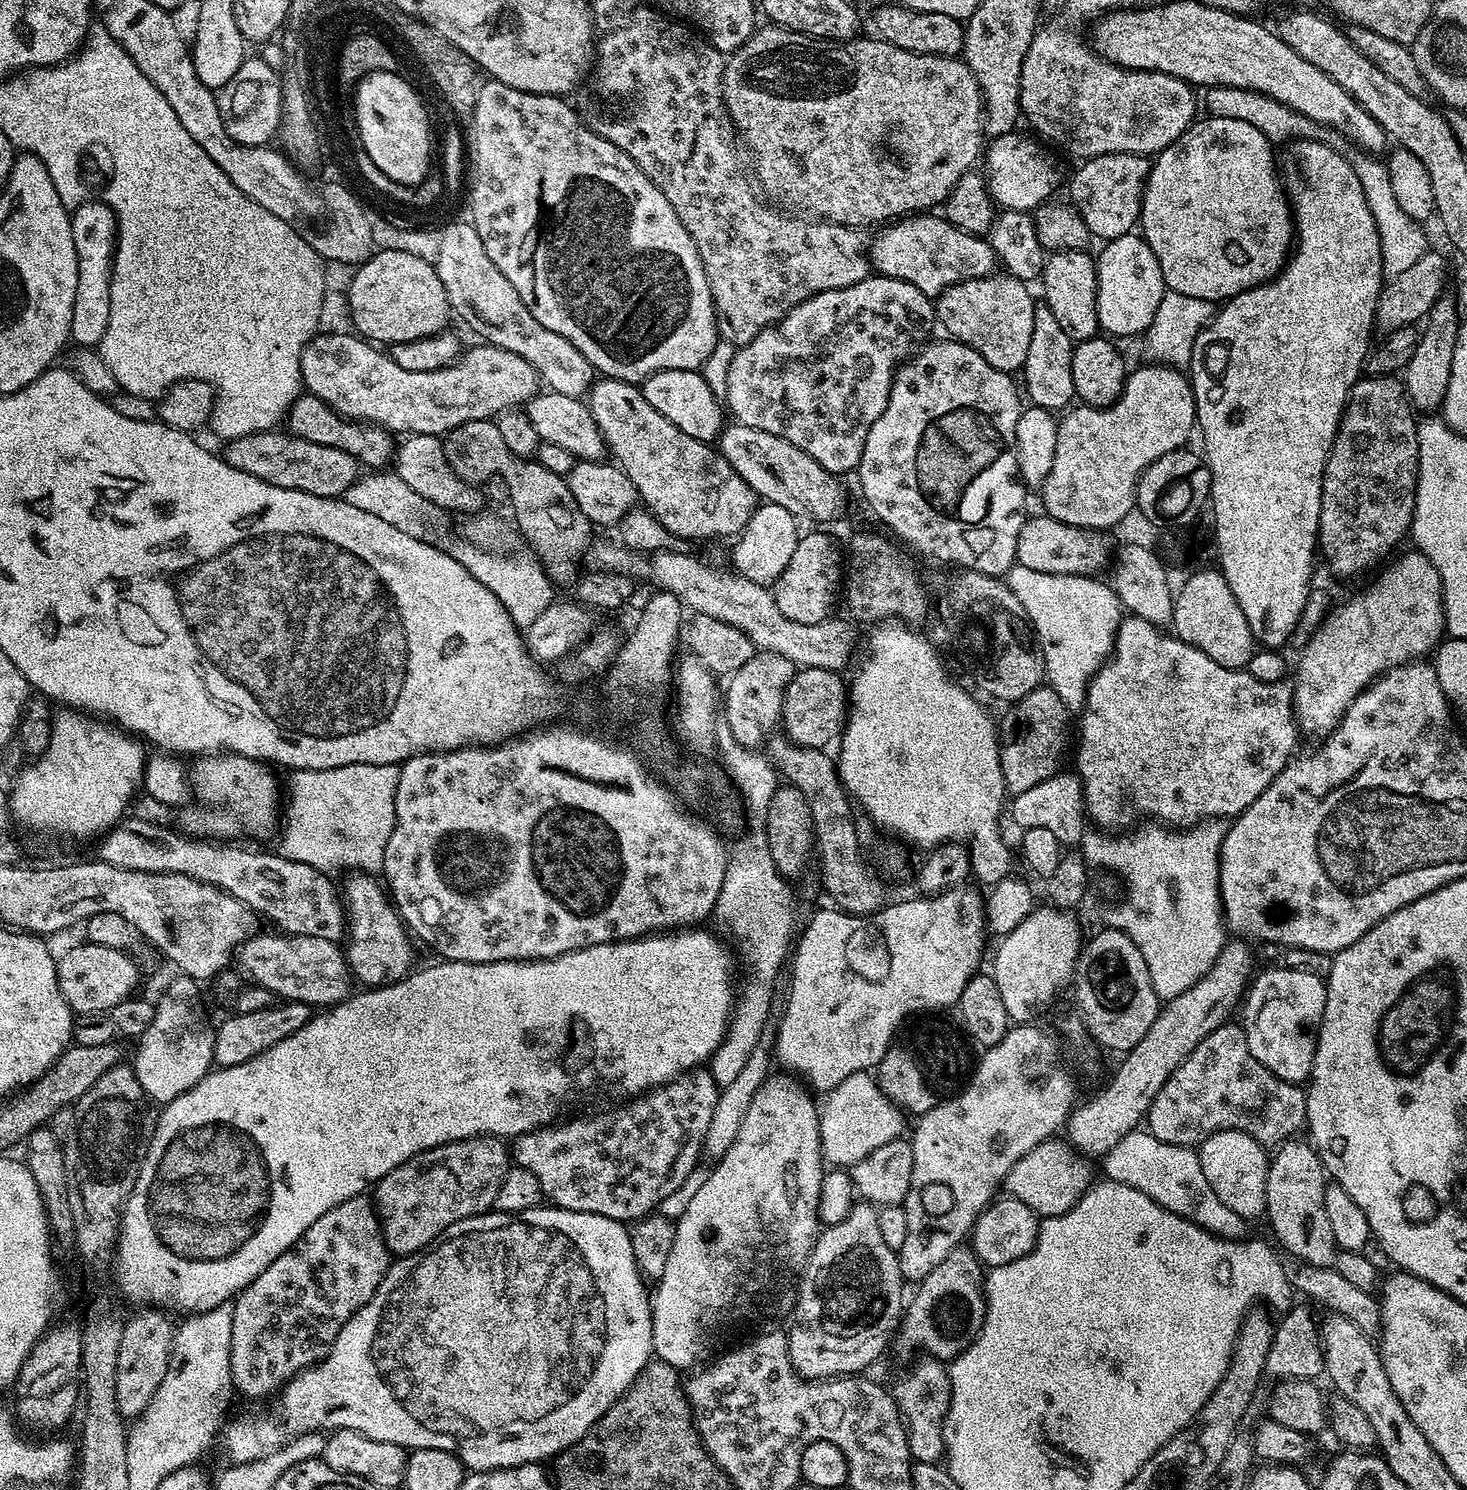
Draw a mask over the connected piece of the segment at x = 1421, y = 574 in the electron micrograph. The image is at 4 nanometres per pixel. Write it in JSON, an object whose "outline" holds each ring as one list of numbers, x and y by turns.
{"outline":[[1411,551,1405,556,1397,555,1397,560,1365,592,1350,597,1337,608,1335,605,1313,631,1317,632,1309,638,1300,656,1300,665,1297,668,1295,665,1296,680,1292,684,1292,709,1296,711,1296,727,1303,735,1305,732,1315,738,1328,736,1339,726,1350,702,1370,687,1372,681,1400,664,1427,657,1427,652,1429,655,1445,639,1444,591,1438,570,1434,570,1434,562,1423,552]]}

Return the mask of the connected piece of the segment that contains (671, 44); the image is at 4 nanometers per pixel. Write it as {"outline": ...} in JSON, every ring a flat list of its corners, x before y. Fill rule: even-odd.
{"outline":[[652,6,649,8,637,7,634,18,629,24,607,31,595,41,592,72,600,72,600,97,596,99,596,104,592,107,578,108,578,111,580,119,587,124,589,130,599,132,602,138,606,138,614,146,618,146,618,150,625,152,643,170,646,178,650,178,650,182,654,182,654,186,658,186,658,190,662,190,662,194,666,194,666,202,670,202,670,206,674,206,674,214,678,214,682,226,686,226,686,234,690,234,690,238,698,250,698,258,702,262,710,286,712,304,716,307,718,317,716,331,719,339,723,343,739,346,750,342,750,338,757,336,763,328,775,324,794,306,806,302,806,298,810,298,814,294,822,294,826,290,842,290,846,286,854,286,854,282,862,282,870,275,870,260,866,255,866,240,860,237,863,235,857,229,847,228,841,224,832,224,828,220,819,218,805,218,800,214,789,214,787,211,765,202,758,195,749,173,747,176,743,166,740,165,740,156,736,153,735,146,728,141,729,125,726,123,723,94,725,59,725,53,717,52,716,48,709,44,703,35,694,34,693,29,685,26,679,19,673,18],[687,40,694,51,700,52,700,57,697,58,696,69,692,73,684,72,680,76,680,72,676,68,682,67,688,60,687,54,680,52,680,44,686,43]]}

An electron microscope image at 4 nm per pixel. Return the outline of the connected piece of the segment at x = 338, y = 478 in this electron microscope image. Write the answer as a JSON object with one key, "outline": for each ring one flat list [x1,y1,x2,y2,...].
{"outline":[[284,430,251,432,237,440,227,441,222,455,230,466,254,478,262,478,262,482,270,482,270,486,302,490,322,498,343,497,345,490,362,476,360,461,346,454,346,450,303,440]]}

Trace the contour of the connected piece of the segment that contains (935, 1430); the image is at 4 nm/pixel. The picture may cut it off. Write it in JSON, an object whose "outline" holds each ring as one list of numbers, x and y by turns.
{"outline":[[921,1355,921,1360,916,1360,900,1376,896,1385,891,1385,890,1391,904,1419,906,1438,910,1446,913,1461,918,1464,935,1464,944,1456,944,1415,950,1410,950,1394,952,1383,948,1377,948,1368,945,1361,936,1359,935,1356]]}

